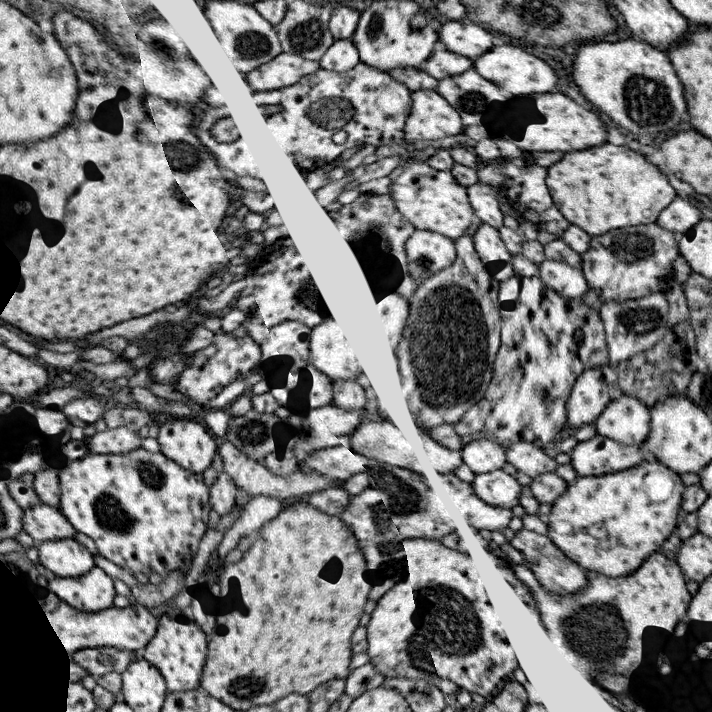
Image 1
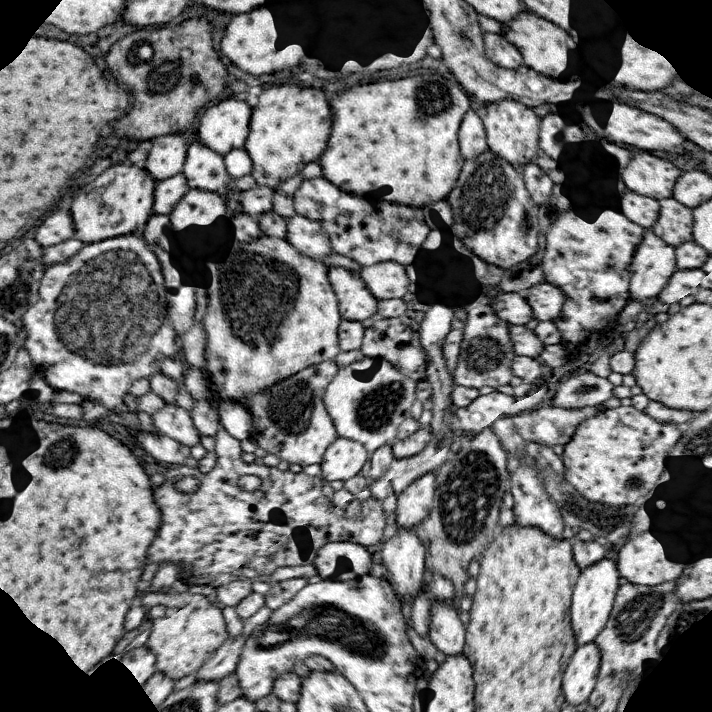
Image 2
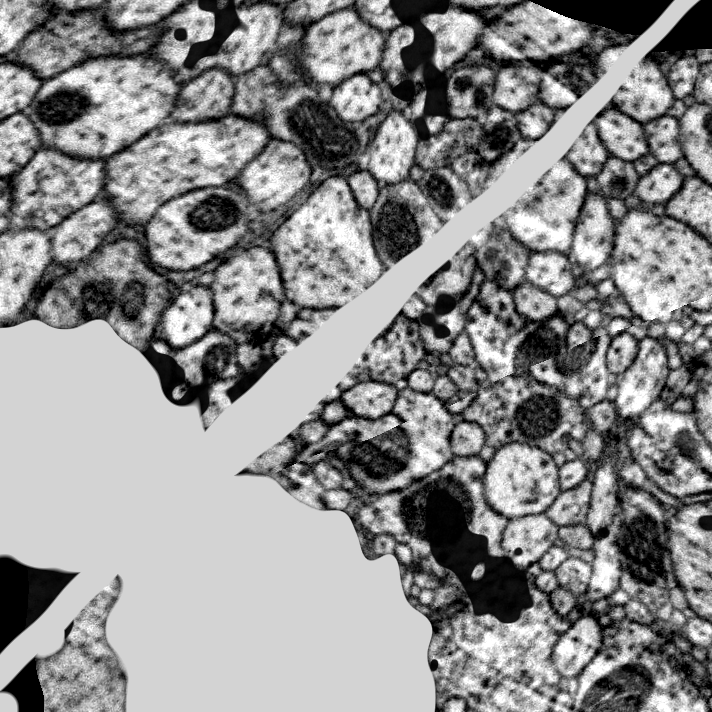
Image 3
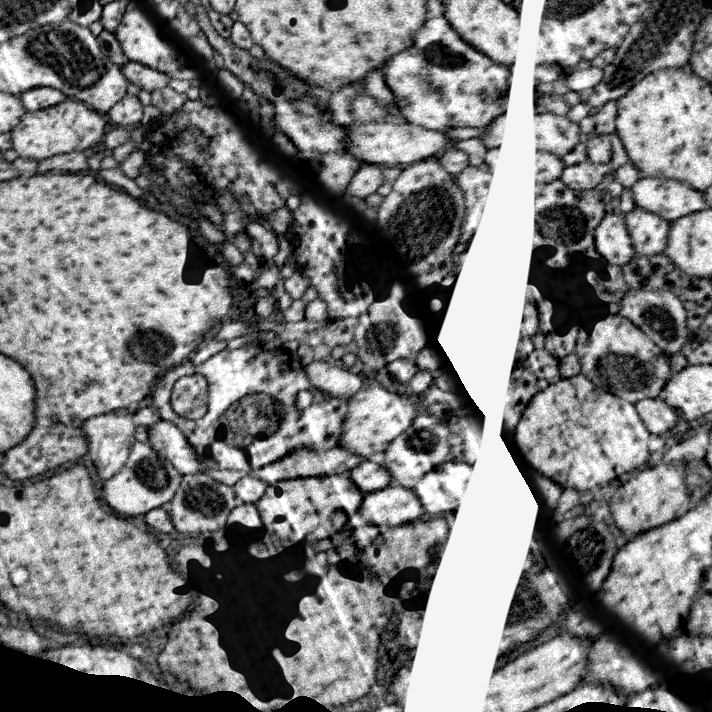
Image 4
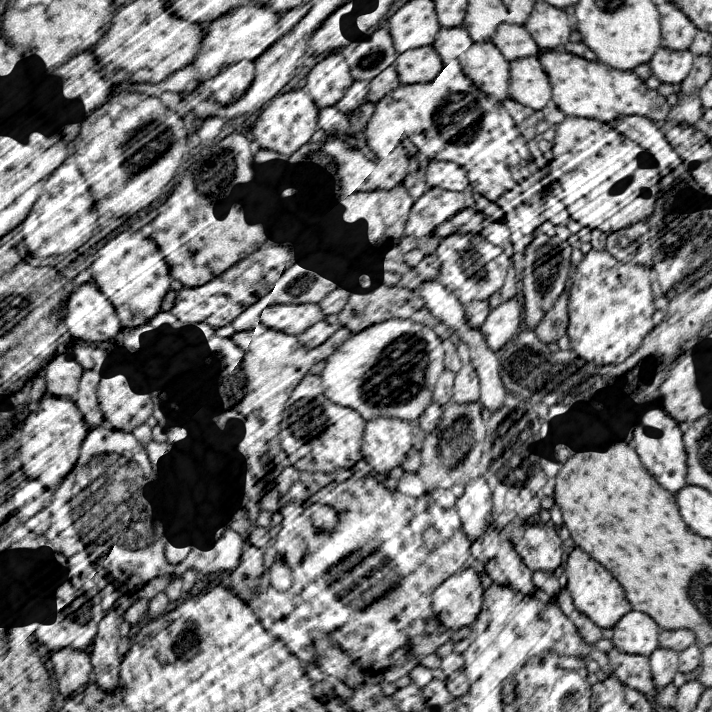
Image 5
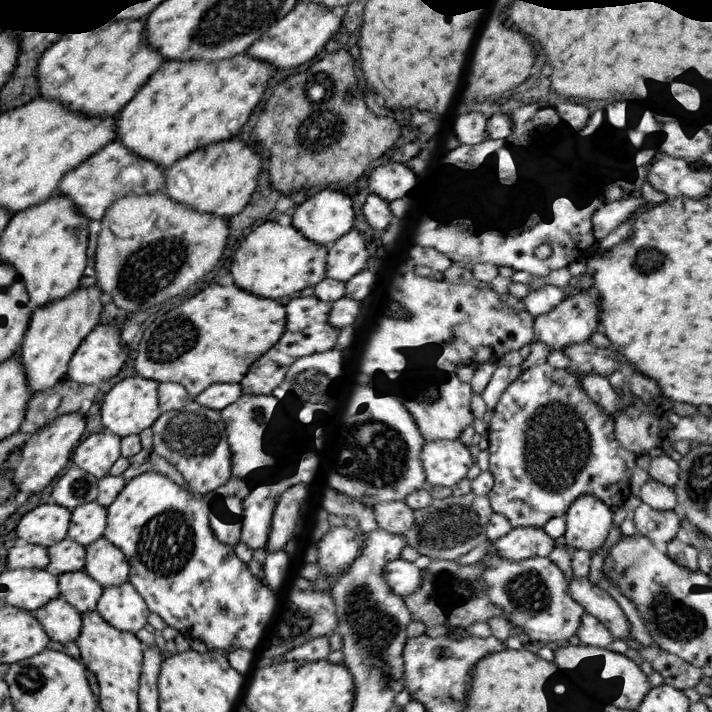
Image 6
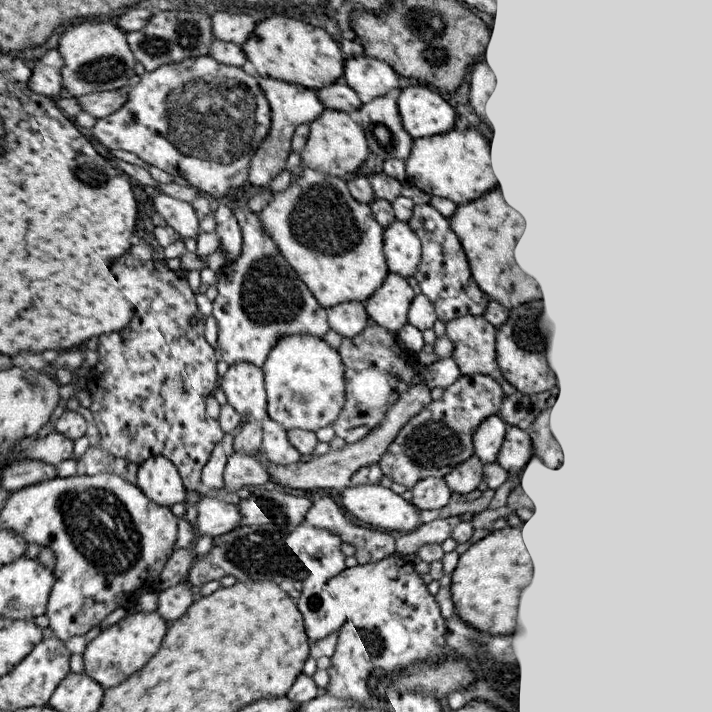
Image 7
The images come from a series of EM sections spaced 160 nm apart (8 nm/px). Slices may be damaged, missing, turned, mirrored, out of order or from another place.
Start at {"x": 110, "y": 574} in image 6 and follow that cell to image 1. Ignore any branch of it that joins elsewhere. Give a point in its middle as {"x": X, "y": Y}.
{"x": 598, "y": 456}

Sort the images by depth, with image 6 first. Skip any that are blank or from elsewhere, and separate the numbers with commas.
6, 5, 2, 7, 3, 4, 1

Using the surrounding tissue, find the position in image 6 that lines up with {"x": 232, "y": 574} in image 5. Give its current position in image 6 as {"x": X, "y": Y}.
{"x": 563, "y": 313}

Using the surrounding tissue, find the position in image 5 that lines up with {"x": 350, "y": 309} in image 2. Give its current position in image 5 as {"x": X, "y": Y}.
{"x": 303, "y": 321}

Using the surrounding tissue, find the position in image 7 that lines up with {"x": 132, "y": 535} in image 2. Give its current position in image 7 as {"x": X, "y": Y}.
{"x": 100, "y": 302}

